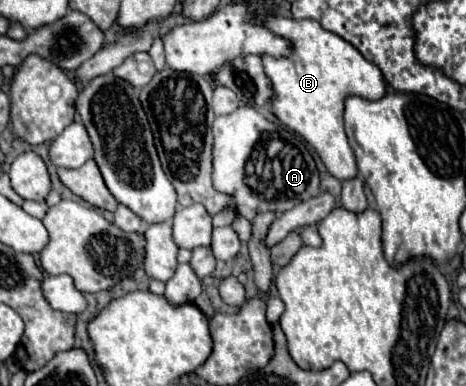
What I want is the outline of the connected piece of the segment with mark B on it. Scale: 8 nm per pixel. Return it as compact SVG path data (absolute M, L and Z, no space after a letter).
M264 16L256 22L266 22L274 34L288 38L294 44L294 52L286 58L262 56L264 70L276 92L272 100L272 112L282 124L306 138L334 178L352 180L358 174L358 166L344 132L344 100L346 96L366 96L366 100L378 100L378 96L386 96L388 86L380 68L368 62L350 42L342 40L334 32L324 30L316 20Z

